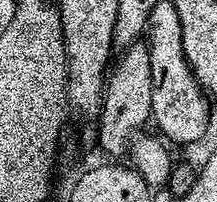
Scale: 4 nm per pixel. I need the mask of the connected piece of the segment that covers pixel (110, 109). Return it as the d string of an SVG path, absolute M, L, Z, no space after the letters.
M138 43L132 45L131 48L124 50L120 54L121 57L112 62L111 72L108 74L105 83L105 100L101 103L101 111L99 120L95 125L95 141L105 153L110 153L110 158L121 159L130 152L130 145L135 137L142 132L146 127L147 122L151 117L151 55L149 54L148 44Z

